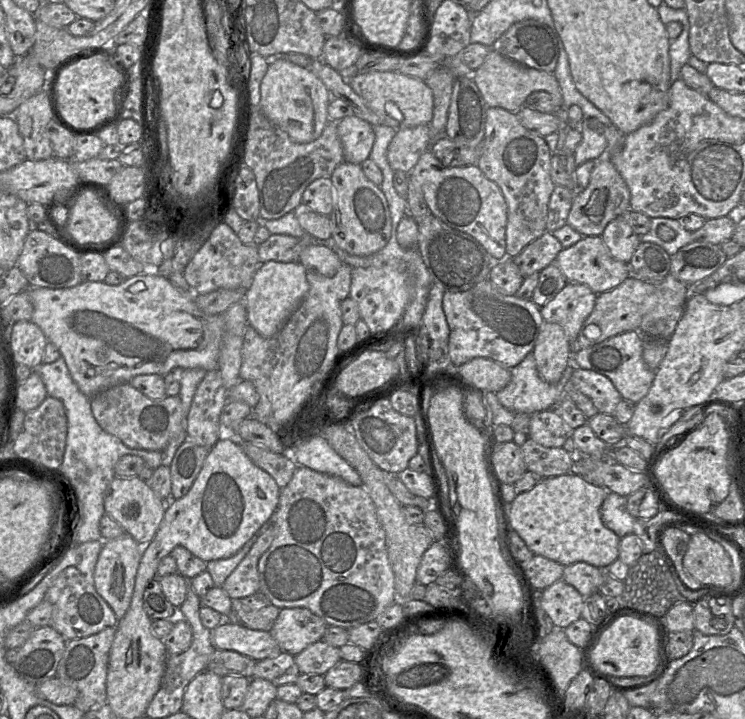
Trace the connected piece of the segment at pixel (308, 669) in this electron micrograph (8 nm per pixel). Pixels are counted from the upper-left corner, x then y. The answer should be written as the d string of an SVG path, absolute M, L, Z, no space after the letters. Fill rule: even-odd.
M319 640L310 644L294 658L300 673L324 675L341 660L340 647Z

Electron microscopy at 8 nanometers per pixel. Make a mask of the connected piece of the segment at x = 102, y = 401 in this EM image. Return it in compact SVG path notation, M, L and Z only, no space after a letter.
M121 383L90 398L93 416L100 427L129 448L160 451L171 439L186 430L186 418L178 395L150 399L129 383Z

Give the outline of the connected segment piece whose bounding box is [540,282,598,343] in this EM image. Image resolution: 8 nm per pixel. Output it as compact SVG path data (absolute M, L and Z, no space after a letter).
M568 282L556 296L540 308L543 320L559 324L570 343L594 309L597 295L588 286Z

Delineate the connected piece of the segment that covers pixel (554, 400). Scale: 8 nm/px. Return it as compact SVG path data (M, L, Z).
M533 351L510 369L511 380L502 390L496 392L499 402L516 413L532 415L552 409L564 396L564 387L575 366L571 363L555 384L544 381L537 370Z

